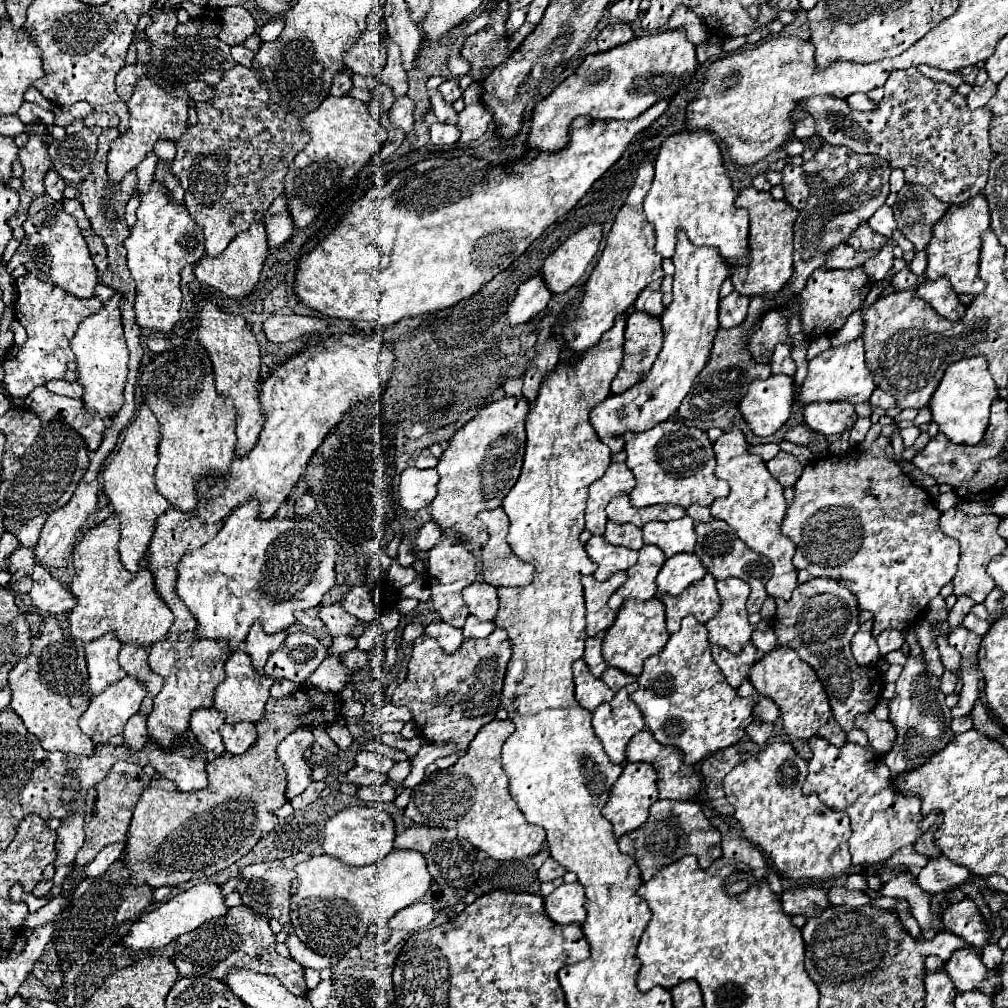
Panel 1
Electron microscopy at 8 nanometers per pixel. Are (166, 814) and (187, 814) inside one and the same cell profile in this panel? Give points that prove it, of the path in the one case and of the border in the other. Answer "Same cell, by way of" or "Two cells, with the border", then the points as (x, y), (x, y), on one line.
Same cell, by way of (177, 811)

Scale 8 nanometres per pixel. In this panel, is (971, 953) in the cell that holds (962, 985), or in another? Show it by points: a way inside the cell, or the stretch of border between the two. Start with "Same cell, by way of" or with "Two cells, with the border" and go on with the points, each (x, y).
Same cell, by way of (974, 971)

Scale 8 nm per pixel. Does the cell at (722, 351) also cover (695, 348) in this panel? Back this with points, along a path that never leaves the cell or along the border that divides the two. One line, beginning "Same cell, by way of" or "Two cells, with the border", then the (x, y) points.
Two cells, with the border (678, 413), (681, 402), (687, 397), (687, 394), (690, 394), (693, 382), (701, 373), (701, 370), (708, 364), (716, 333), (720, 327)

